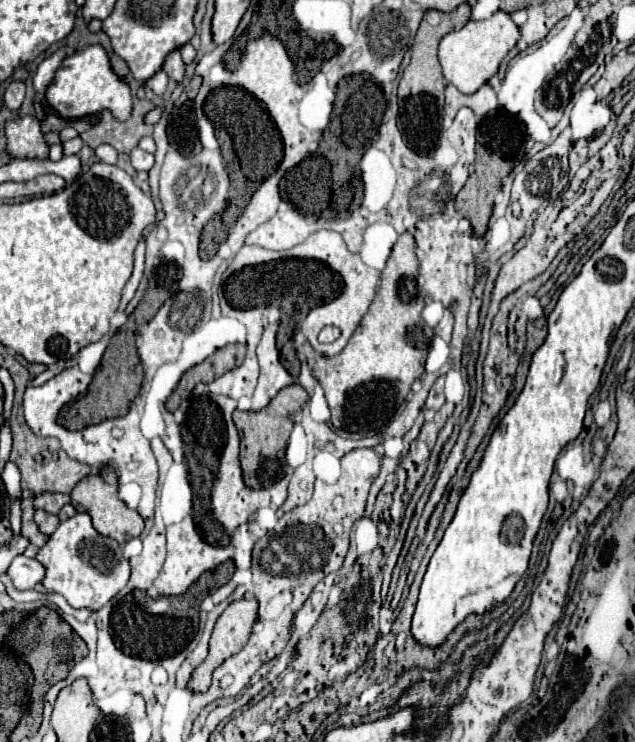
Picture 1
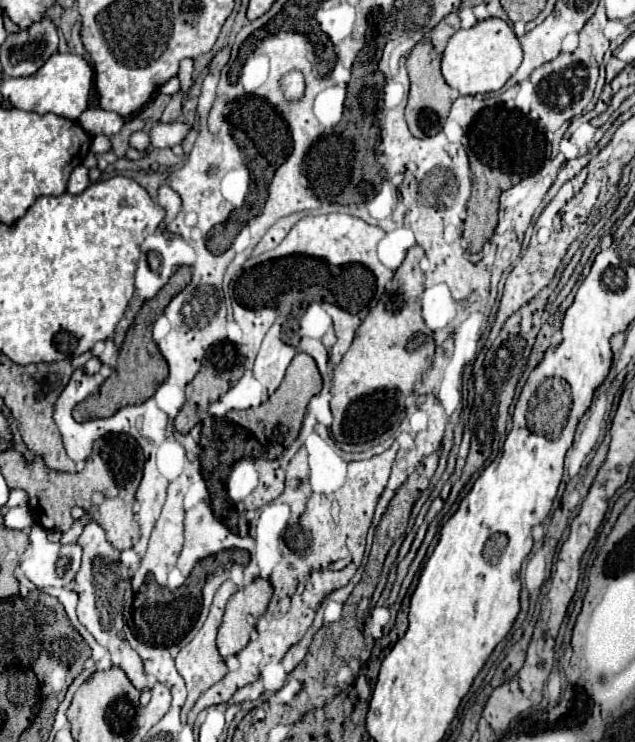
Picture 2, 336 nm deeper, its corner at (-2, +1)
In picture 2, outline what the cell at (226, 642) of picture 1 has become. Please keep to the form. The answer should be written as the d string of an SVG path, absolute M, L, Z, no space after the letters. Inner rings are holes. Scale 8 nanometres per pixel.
M258 577L230 597L218 629L218 651L222 657L236 655L248 645L250 631L256 627L260 615L266 613L272 593L270 581Z

